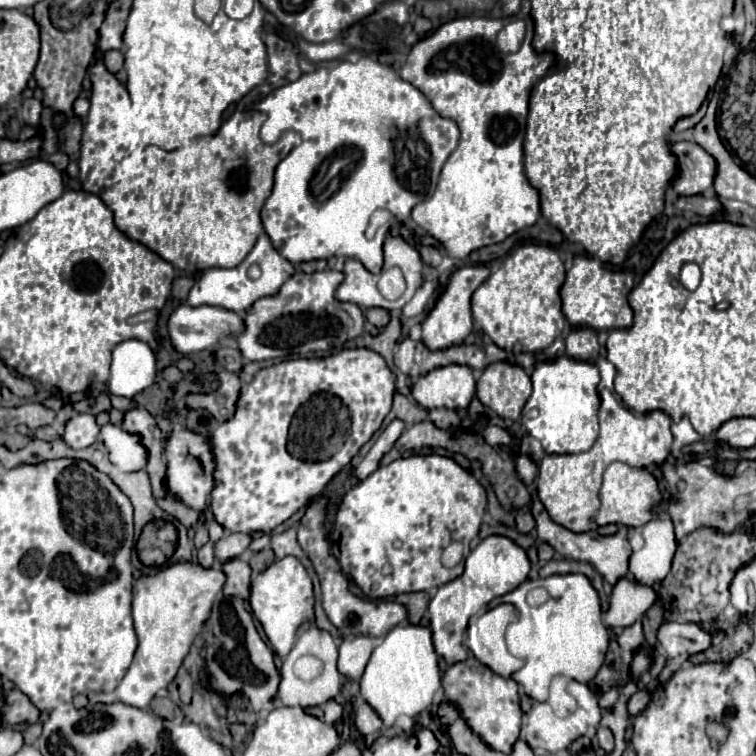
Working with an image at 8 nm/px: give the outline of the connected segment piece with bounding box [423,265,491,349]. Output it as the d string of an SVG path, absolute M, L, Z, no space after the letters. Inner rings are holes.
M467 265L467 267L459 267L451 273L445 289L437 295L433 307L427 311L425 319L423 319L423 343L429 349L445 349L451 345L461 343L471 327L473 327L473 315L471 315L471 297L475 293L475 289L489 277L489 267L487 265Z

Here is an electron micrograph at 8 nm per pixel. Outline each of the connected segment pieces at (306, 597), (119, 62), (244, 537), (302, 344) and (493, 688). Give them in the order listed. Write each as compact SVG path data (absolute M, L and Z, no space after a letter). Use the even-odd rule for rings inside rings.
M293 555L275 561L265 571L259 571L251 577L251 609L255 617L261 621L265 635L275 647L279 657L285 657L295 641L297 629L307 621L313 621L313 585L311 579L301 565L301 561Z
M115 49L105 51L103 63L105 63L105 67L107 67L111 73L121 71L121 69L123 69L123 55L121 55L121 51L115 51Z
M229 533L227 537L223 537L217 545L215 545L215 557L219 563L227 561L229 557L237 557L241 555L249 543L251 543L251 535L249 533Z
M325 269L315 273L293 273L279 289L277 295L257 299L245 311L245 329L237 335L239 351L249 361L275 359L285 355L307 355L311 351L329 351L345 345L349 339L363 331L363 311L355 303L337 301L335 289L343 281L341 271Z
M467 657L461 663L455 663L447 669L443 677L443 689L445 689L445 699L453 701L469 727L495 751L509 753L513 743L519 737L521 729L521 707L519 707L519 693L517 693L517 683L509 677L495 675L489 667L481 665L475 657Z

